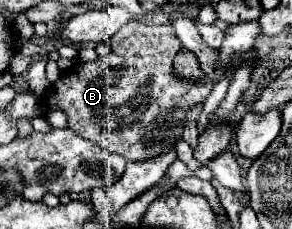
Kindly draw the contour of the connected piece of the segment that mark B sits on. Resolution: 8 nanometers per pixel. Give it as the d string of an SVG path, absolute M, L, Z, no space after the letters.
M131 20L113 36L111 54L93 62L77 62L73 68L61 72L61 76L47 88L47 92L39 100L39 110L43 116L47 116L53 108L63 110L67 114L69 128L75 134L79 134L85 140L93 140L95 144L101 144L105 150L115 152L131 162L161 156L161 152L175 148L181 140L183 116L195 104L203 104L203 100L213 90L213 82L195 82L173 74L173 58L179 50L181 40L177 40L173 26L145 26Z

